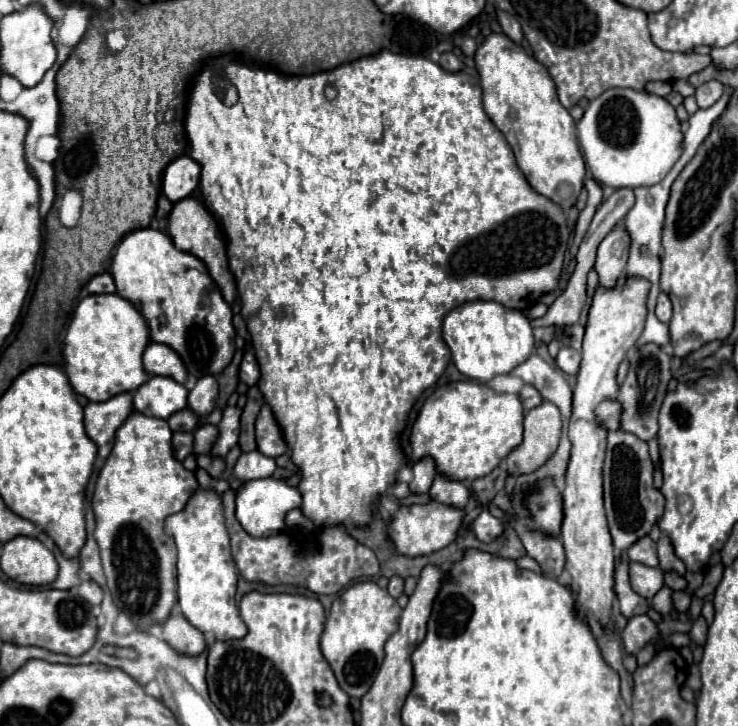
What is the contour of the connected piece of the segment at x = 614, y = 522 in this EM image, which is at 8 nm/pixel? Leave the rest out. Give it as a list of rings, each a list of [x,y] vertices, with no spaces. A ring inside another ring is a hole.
[[[628,431],[608,433],[604,459],[604,507],[616,551],[626,551],[652,531],[652,527],[662,519],[664,501],[660,489],[654,487],[654,465],[648,455],[648,443],[636,439],[636,435]]]

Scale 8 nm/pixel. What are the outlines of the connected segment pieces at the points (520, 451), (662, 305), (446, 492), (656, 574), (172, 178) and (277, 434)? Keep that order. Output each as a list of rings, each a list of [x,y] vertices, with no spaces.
[[[544,401],[524,415],[524,439],[506,459],[510,475],[536,471],[558,447],[560,441],[560,411],[554,403]]]
[[[660,293],[660,295],[658,295],[656,317],[658,317],[662,323],[668,323],[670,317],[672,317],[672,303],[670,303],[670,299],[668,299],[666,293]]]
[[[436,475],[428,495],[434,501],[440,501],[444,505],[458,507],[458,509],[464,509],[470,499],[470,491],[462,481],[448,481],[442,475]]]
[[[630,563],[630,581],[638,595],[652,601],[652,597],[664,587],[664,571],[658,567],[644,567],[642,563]]]
[[[182,155],[166,167],[162,179],[162,193],[168,197],[170,203],[176,203],[196,189],[198,175],[200,165],[192,161],[188,155]]]
[[[262,405],[262,411],[256,421],[256,445],[268,457],[280,457],[288,451],[284,433],[268,405]]]

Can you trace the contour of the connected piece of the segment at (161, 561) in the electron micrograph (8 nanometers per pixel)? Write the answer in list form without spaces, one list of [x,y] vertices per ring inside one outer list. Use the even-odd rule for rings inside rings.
[[[134,411],[116,431],[114,449],[96,481],[92,507],[96,515],[94,539],[100,547],[108,589],[116,607],[140,631],[164,623],[178,601],[176,545],[164,533],[164,521],[168,515],[180,513],[196,489],[198,481],[194,473],[186,471],[172,455],[172,431],[168,423]]]

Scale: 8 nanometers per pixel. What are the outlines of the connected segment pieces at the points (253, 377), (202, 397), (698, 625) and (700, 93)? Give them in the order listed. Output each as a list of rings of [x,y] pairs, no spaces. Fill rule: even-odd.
[[[246,353],[244,359],[242,359],[242,365],[240,365],[240,379],[242,379],[248,387],[256,385],[258,379],[260,379],[260,369],[258,369],[256,359],[254,359],[252,353]]]
[[[206,375],[206,377],[198,379],[194,389],[188,393],[188,407],[192,411],[196,411],[196,415],[200,415],[200,417],[208,417],[216,405],[216,399],[218,399],[216,377]]]
[[[700,615],[700,617],[694,621],[692,629],[690,629],[690,637],[692,637],[692,641],[694,641],[694,643],[704,645],[704,641],[706,641],[706,633],[708,633],[708,625],[706,625],[704,617]]]
[[[708,81],[704,85],[700,85],[696,89],[696,101],[698,101],[698,107],[704,109],[704,107],[712,107],[712,103],[716,103],[722,95],[722,83],[718,81]]]

